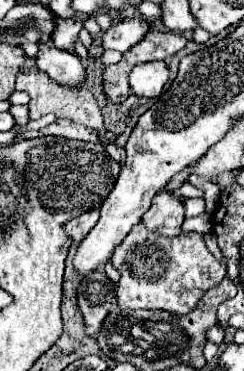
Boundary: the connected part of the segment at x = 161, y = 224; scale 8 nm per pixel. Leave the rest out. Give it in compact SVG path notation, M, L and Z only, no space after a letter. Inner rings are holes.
M161 191L154 198L147 215L143 215L143 225L159 235L175 237L181 233L181 223L185 219L183 203Z

